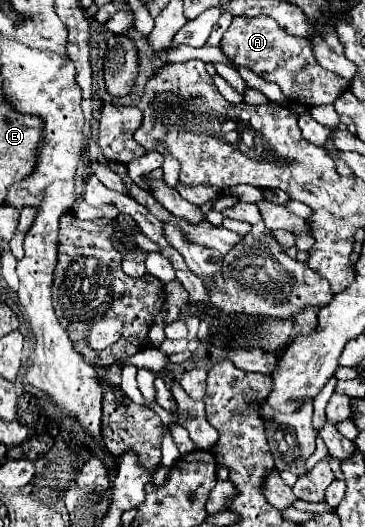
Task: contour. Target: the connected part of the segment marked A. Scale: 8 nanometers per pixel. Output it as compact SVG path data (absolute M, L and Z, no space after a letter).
M235 16L227 32L223 34L221 50L235 64L251 68L255 74L259 74L267 82L275 82L291 102L297 102L303 106L333 104L337 96L341 96L341 92L345 92L349 86L345 78L317 64L307 38L289 36L269 16L255 16L255 18Z

